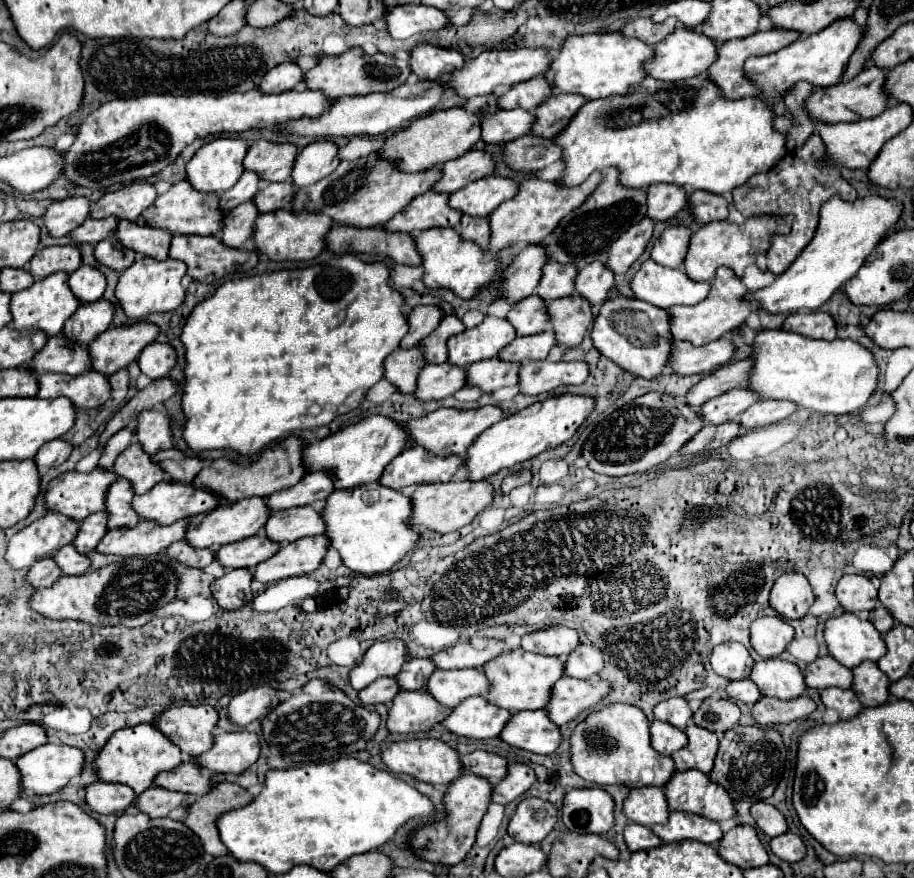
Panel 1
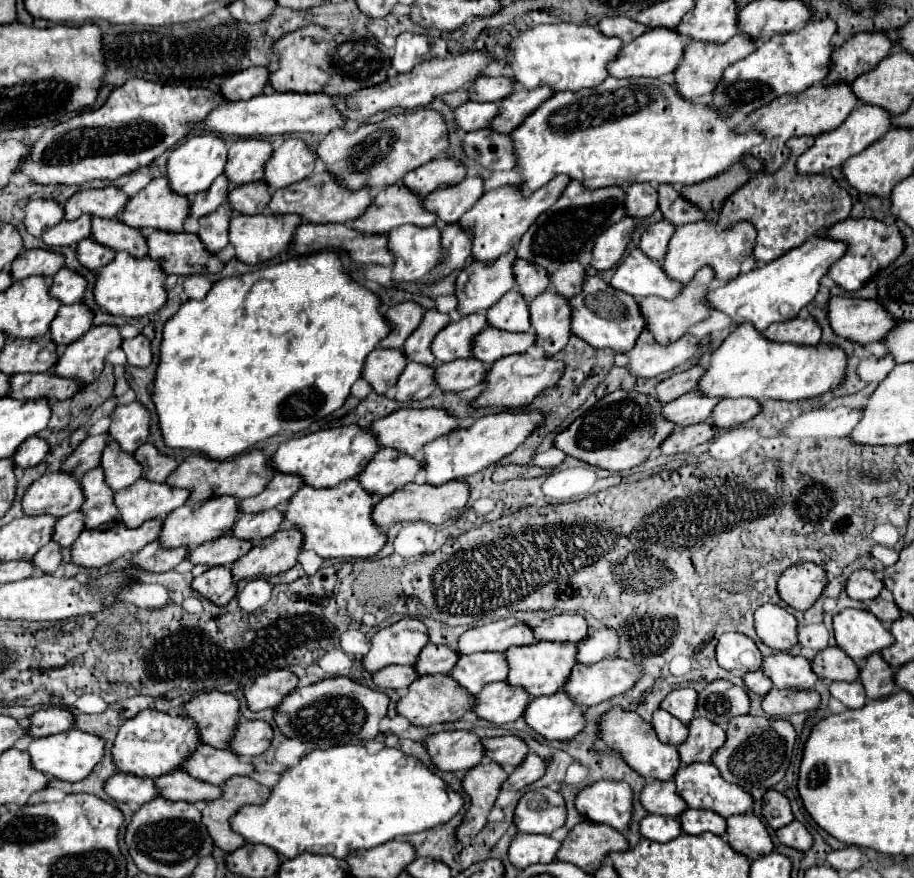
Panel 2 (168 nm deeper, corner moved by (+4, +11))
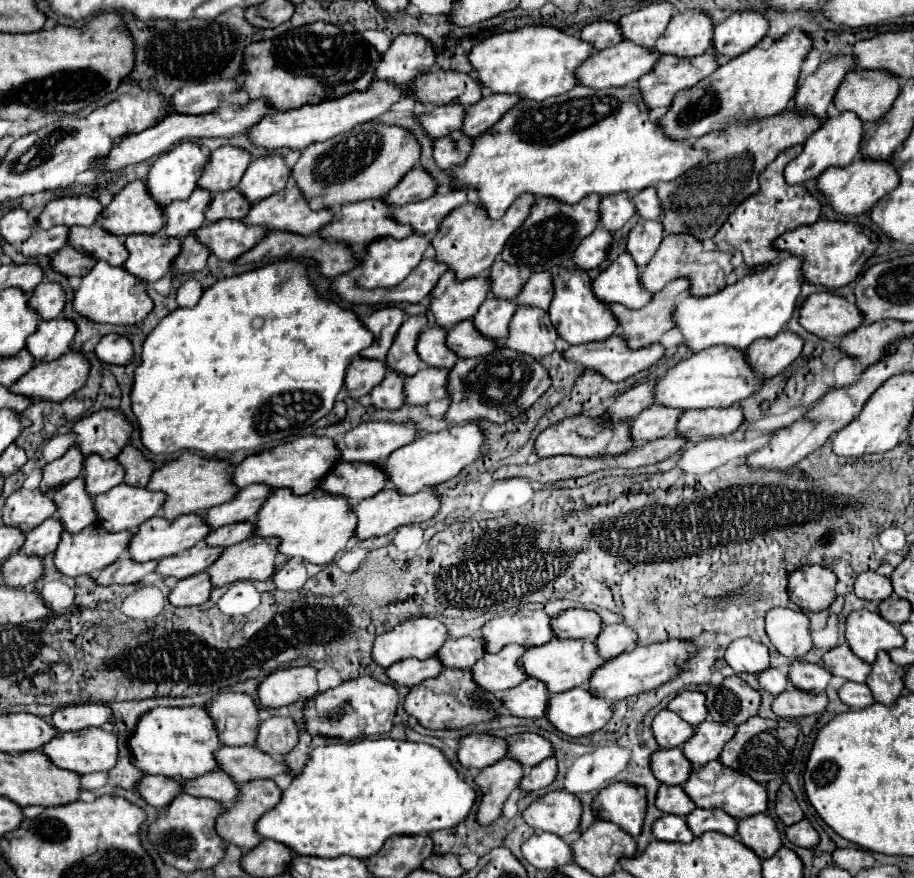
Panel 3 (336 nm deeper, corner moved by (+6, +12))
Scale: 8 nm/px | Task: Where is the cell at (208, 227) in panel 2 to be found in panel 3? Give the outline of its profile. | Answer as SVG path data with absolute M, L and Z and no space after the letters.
M188 234L186 238L182 238L182 252L174 260L174 274L200 272L206 268L208 258L210 250L206 248L206 244L198 244L198 240Z

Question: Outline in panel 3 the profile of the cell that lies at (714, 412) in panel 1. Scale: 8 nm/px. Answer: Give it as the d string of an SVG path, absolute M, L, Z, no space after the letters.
M652 404L650 408L642 410L638 418L632 420L630 432L634 442L650 442L664 436L672 436L674 428L678 424L678 416L682 416L682 410L678 408L666 408L660 404Z

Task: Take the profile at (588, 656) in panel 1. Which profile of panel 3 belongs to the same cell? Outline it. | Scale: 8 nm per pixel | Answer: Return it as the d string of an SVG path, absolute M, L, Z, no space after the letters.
M612 624L604 626L602 632L596 638L596 648L598 654L606 660L616 658L624 650L630 650L636 646L636 632L628 628L626 624Z

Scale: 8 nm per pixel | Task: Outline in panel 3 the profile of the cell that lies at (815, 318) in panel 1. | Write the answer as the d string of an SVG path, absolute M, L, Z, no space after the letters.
M784 330L774 340L754 340L746 350L748 362L764 376L772 378L790 366L802 352L802 338L794 332Z

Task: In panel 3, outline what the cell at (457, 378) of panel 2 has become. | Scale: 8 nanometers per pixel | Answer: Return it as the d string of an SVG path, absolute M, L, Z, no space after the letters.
M422 368L414 376L408 376L406 386L406 402L408 404L428 404L432 400L448 396L446 392L446 376L450 370L446 368Z

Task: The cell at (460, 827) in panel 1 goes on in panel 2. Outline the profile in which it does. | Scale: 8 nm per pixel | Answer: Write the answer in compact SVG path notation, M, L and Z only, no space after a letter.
M482 761L466 773L462 785L470 795L470 811L458 827L458 839L474 837L486 825L488 813L494 807L500 787L506 779L508 773L494 761Z

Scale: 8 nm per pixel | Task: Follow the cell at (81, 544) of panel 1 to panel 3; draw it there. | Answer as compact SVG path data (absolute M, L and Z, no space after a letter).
M48 518L46 522L42 522L40 526L36 526L34 530L30 530L26 534L26 542L22 546L22 552L38 554L38 556L52 554L56 550L56 546L60 544L62 530L64 528L58 518Z

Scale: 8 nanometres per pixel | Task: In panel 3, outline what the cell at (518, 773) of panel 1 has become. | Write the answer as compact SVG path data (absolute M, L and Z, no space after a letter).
M546 758L542 764L538 764L526 772L526 776L522 778L518 788L524 792L540 790L540 788L546 788L548 784L552 784L554 778L556 778L556 758Z

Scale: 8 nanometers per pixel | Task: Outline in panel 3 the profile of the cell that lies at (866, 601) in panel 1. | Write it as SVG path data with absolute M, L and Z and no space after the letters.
M862 572L856 578L854 594L870 602L880 602L892 594L892 584L886 576L880 576L876 572Z

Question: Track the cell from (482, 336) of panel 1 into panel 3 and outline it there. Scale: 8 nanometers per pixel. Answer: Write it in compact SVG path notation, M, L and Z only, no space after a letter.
M428 326L420 334L416 352L424 360L424 364L436 366L436 368L454 368L454 362L458 362L458 356L454 352L450 352L450 348L446 348L446 332L448 330L444 330L444 328Z

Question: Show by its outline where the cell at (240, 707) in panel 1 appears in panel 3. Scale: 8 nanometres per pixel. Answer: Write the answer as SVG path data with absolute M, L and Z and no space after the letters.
M282 668L268 674L258 686L260 708L278 708L294 702L312 698L318 692L316 670L304 668Z

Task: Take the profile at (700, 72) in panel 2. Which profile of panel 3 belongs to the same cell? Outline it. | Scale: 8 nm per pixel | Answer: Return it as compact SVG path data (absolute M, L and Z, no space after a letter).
M706 52L694 58L678 58L664 54L654 66L654 70L640 78L642 98L650 108L670 106L680 90L698 84L718 66L718 56L714 56L714 52Z

